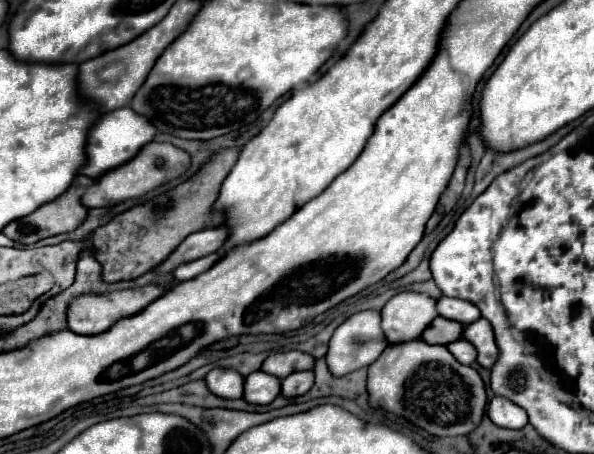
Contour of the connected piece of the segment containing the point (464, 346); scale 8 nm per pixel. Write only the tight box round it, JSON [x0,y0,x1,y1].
[446,338,476,364]

